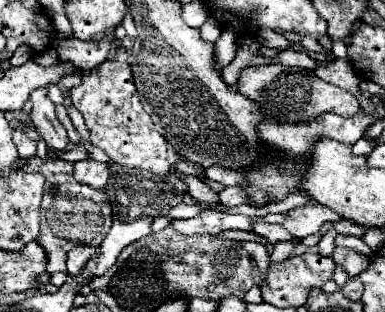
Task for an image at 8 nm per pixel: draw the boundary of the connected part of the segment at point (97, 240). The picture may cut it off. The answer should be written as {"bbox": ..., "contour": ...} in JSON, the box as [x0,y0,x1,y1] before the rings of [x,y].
{"bbox":[23,158,113,272],"contour":[[[31,158],[29,166],[23,168],[27,172],[39,172],[47,178],[45,196],[41,202],[41,234],[37,238],[49,256],[47,272],[67,272],[69,250],[75,246],[99,246],[113,222],[113,212],[107,192],[91,190],[91,186],[83,186],[75,182],[71,166],[73,166],[71,162],[65,162],[61,158],[47,162],[41,162],[39,158]]]}

